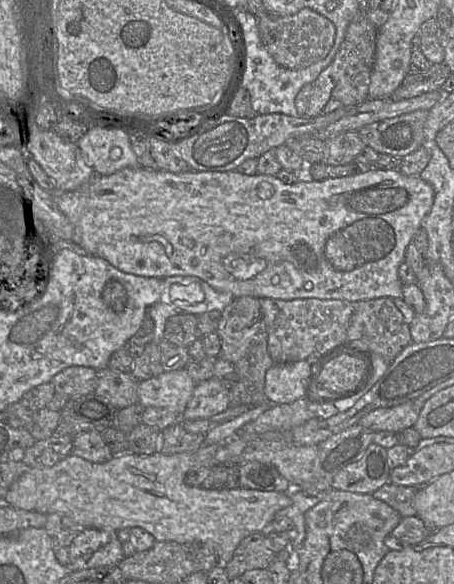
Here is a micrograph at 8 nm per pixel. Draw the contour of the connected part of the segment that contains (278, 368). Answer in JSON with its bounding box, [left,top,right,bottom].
[265,360,310,404]

